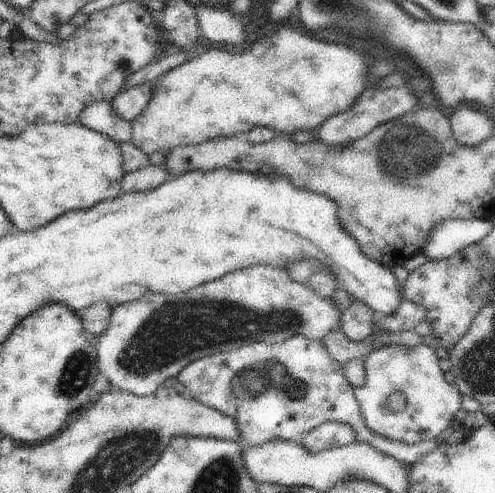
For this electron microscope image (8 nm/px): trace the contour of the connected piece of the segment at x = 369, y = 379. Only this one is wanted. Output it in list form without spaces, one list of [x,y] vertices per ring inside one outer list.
[[[392,343],[370,352],[365,359],[366,380],[362,386],[354,389],[362,416],[370,430],[391,439],[415,443],[435,440],[452,424],[457,410],[461,407],[461,394],[455,384],[450,384],[444,379],[445,372],[440,369],[440,356],[439,351],[430,345],[410,348]]]

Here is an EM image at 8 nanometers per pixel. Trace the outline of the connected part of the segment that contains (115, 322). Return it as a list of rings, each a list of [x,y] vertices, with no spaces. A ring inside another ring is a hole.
[[[256,265],[245,269],[244,271],[234,271],[223,276],[220,280],[203,284],[194,288],[194,290],[188,290],[188,292],[178,293],[175,295],[168,295],[164,293],[150,294],[146,293],[142,298],[133,300],[119,307],[113,308],[110,315],[110,324],[108,328],[101,334],[98,335],[94,344],[98,350],[98,357],[100,359],[98,363],[99,374],[102,375],[106,380],[109,380],[109,384],[113,390],[128,391],[138,396],[149,395],[154,392],[160,385],[170,378],[177,378],[179,372],[188,366],[188,364],[218,353],[228,353],[230,351],[238,350],[246,345],[252,343],[268,343],[269,345],[275,345],[283,343],[288,340],[289,337],[294,335],[304,335],[306,338],[321,340],[322,337],[329,335],[332,331],[337,331],[341,325],[341,314],[343,310],[336,310],[331,302],[331,297],[324,299],[317,291],[314,291],[310,286],[308,280],[303,284],[299,284],[289,279],[288,270],[275,269],[274,267],[263,267]]]

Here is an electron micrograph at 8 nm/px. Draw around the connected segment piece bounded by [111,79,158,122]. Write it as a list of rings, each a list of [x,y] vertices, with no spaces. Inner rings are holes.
[[[155,79],[147,84],[142,84],[126,91],[122,90],[122,92],[118,93],[111,102],[113,114],[122,120],[132,122],[149,103],[150,97],[152,97],[151,92],[157,80]]]

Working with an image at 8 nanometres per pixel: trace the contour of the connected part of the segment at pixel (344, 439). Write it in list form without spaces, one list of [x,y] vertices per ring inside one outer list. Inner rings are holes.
[[[328,421],[307,432],[299,441],[312,455],[326,449],[336,449],[354,442],[354,431],[350,425]]]

